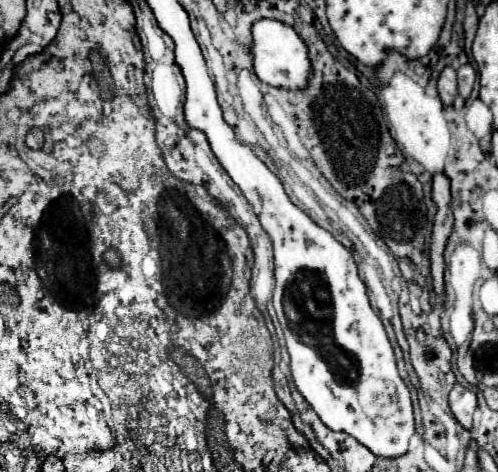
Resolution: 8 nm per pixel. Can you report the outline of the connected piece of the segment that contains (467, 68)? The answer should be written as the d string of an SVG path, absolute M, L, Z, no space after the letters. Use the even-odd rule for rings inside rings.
M467 63L467 65L461 65L457 67L457 81L459 81L459 95L463 99L467 99L473 91L473 85L475 85L475 79L477 79L477 73L475 69Z

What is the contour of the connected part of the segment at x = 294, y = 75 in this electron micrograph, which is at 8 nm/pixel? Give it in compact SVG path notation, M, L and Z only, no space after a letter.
M259 19L251 27L251 35L253 35L251 47L253 71L263 83L283 89L303 89L307 85L307 79L311 75L307 47L289 25L275 19Z

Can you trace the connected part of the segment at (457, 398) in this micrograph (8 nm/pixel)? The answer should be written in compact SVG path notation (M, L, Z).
M455 385L449 393L449 405L451 405L451 411L455 415L455 419L465 427L465 429L471 429L471 417L473 417L473 411L477 409L477 397L471 389L465 389L463 385Z

